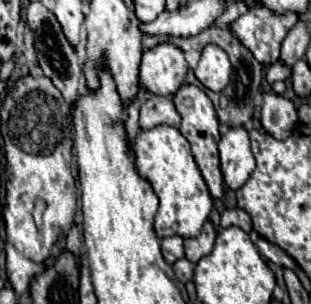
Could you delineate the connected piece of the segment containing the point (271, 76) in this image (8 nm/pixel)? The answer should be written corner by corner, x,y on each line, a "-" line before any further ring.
280,62
272,64
268,70
266,70
266,82
272,86
276,80
286,80
290,76
290,68
282,66

